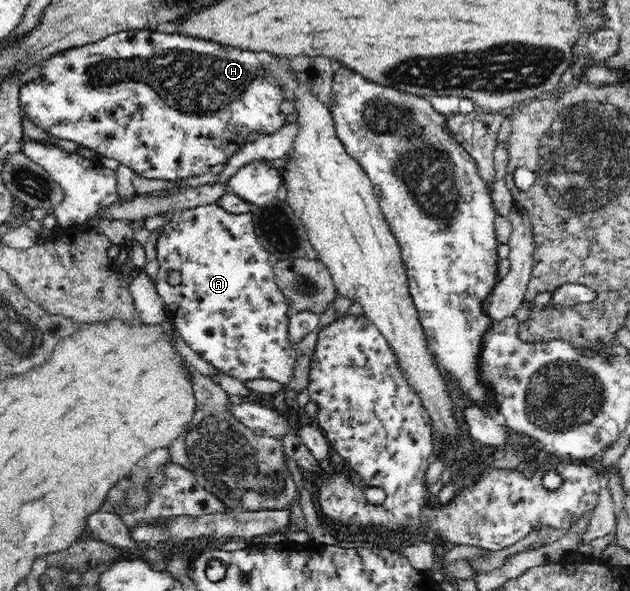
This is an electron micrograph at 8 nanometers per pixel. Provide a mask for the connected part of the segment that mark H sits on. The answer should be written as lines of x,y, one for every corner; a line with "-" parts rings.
133,30
116,33
94,45
63,51
27,67
21,76
23,85
19,96
23,117
30,119
32,123
54,137
76,141
89,149
96,150
100,155
104,154
110,159
118,160
120,164
131,167
138,175
164,179
164,181
176,181
208,173
213,165
226,164
228,159
240,149
248,133
262,131
262,133
272,134
284,125
285,115
280,114
278,108
278,103
282,101
282,94
280,90
276,90
272,84
268,83
268,79
265,79
261,70
262,62
254,56
254,51
244,51
240,47
222,45
210,39
196,39
190,35
178,35
178,33
170,35
164,31
166,30

